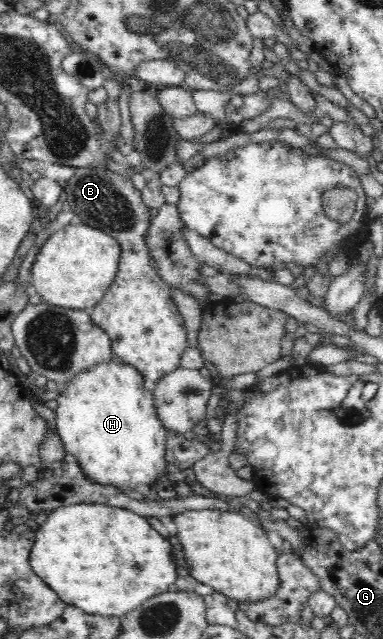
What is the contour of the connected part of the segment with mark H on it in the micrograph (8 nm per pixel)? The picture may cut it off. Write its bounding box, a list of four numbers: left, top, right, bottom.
[55,356,168,489]

